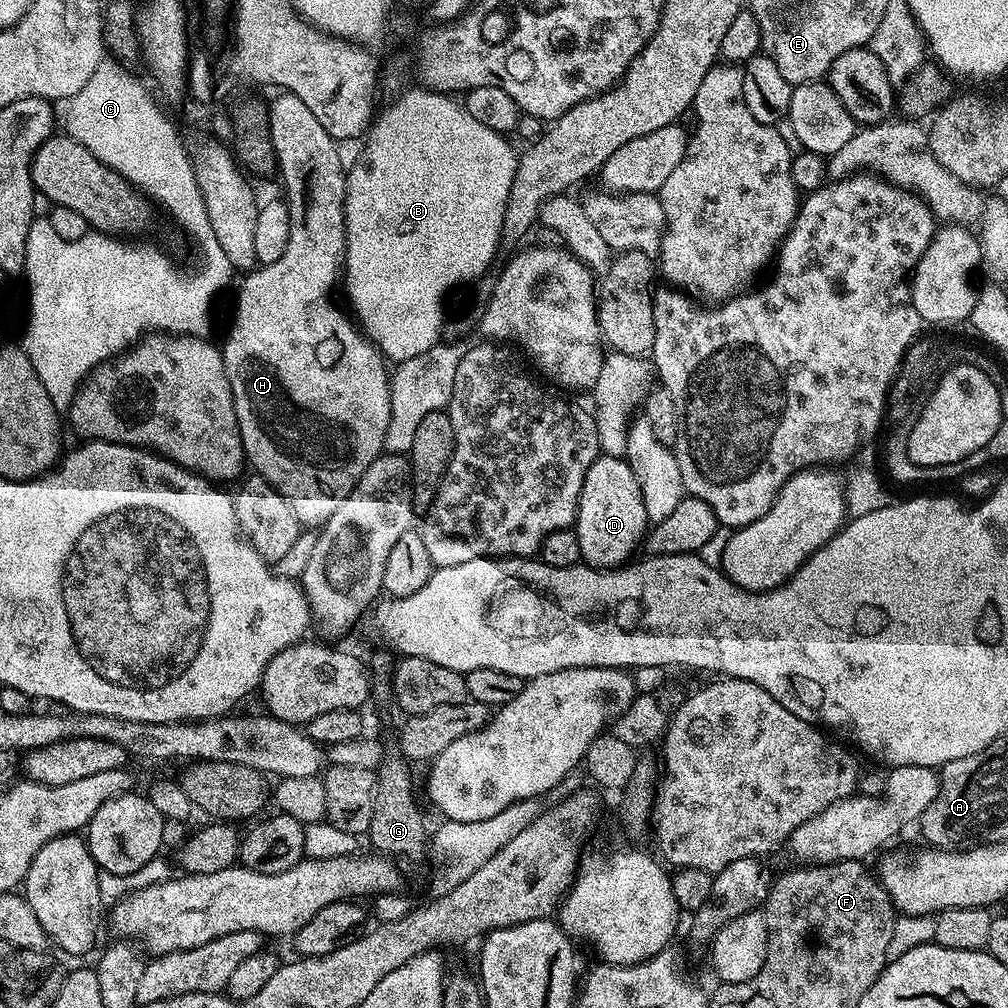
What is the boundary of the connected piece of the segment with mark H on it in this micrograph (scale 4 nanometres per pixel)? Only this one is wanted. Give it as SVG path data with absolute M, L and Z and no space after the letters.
M281 91L273 98L272 104L267 105L268 133L272 142L272 149L276 155L278 176L284 179L283 199L288 205L290 214L290 238L286 242L286 250L282 250L282 258L269 264L261 264L249 271L248 276L240 284L236 292L236 309L232 312L232 325L224 336L222 351L224 353L224 365L226 366L226 378L230 378L230 390L234 394L234 410L240 427L240 437L244 447L244 459L250 465L255 475L263 478L286 502L290 504L290 510L294 510L294 518L305 529L319 529L346 502L350 490L366 474L370 462L377 460L384 452L384 439L386 430L390 426L390 372L384 369L385 357L371 339L354 323L353 317L347 311L343 312L334 301L331 300L332 291L336 283L341 283L342 269L344 268L344 251L346 250L346 222L344 221L344 177L346 175L346 163L340 157L337 141L333 140L326 130L314 118L314 113L306 107L306 102L294 94Z

